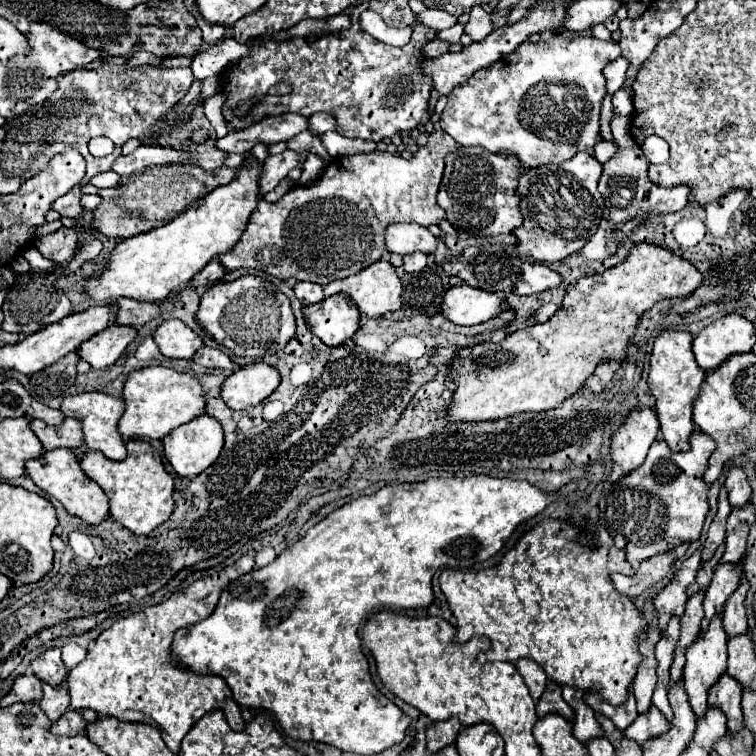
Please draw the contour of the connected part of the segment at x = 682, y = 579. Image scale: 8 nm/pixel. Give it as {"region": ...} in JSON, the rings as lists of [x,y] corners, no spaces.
{"region":[[[697,550],[691,558],[687,558],[681,568],[675,572],[673,580],[655,596],[653,604],[657,608],[657,616],[659,616],[659,628],[665,630],[667,622],[671,620],[671,616],[681,616],[685,610],[685,602],[687,602],[687,586],[695,582],[695,574],[701,566],[701,550]]]}

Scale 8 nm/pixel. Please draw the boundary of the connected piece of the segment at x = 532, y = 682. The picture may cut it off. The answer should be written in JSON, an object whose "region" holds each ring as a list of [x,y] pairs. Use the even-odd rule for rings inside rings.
{"region":[[[529,658],[517,660],[515,666],[521,672],[521,676],[523,676],[523,680],[525,680],[525,684],[527,684],[527,688],[529,688],[529,692],[533,696],[533,700],[537,702],[539,696],[543,694],[543,690],[545,690],[545,682],[547,682],[547,676],[545,676],[543,668],[537,662],[529,660]]]}

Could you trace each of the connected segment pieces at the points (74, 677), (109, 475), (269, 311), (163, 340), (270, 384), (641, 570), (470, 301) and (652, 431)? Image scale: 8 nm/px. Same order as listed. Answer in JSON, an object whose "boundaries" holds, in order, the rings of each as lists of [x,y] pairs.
{"boundaries":[[[[249,550],[233,566],[217,576],[195,580],[189,588],[175,592],[167,602],[151,606],[139,614],[117,620],[109,630],[101,632],[89,648],[85,660],[67,674],[67,690],[73,710],[95,710],[99,716],[113,716],[123,722],[153,724],[161,730],[163,742],[179,754],[183,736],[191,726],[211,710],[223,710],[229,726],[237,732],[245,728],[241,708],[223,678],[197,676],[177,670],[169,664],[169,648],[179,628],[193,626],[213,614],[221,592],[235,578],[251,572],[255,566],[255,550]]],[[[143,440],[127,442],[127,458],[121,462],[105,458],[101,452],[87,452],[81,460],[83,472],[101,486],[101,490],[109,498],[111,518],[121,522],[133,534],[149,534],[159,524],[169,520],[175,502],[173,502],[173,478],[165,472],[161,456],[155,452],[151,444]]],[[[241,276],[233,282],[213,284],[199,302],[195,314],[201,328],[221,346],[235,352],[235,356],[265,356],[281,352],[283,346],[295,338],[295,318],[289,298],[277,286],[261,276]]],[[[165,320],[153,332],[153,340],[163,356],[181,360],[191,360],[193,354],[203,346],[201,338],[181,320]]],[[[249,364],[231,374],[221,388],[221,396],[225,404],[233,410],[247,410],[261,404],[269,398],[277,386],[281,384],[281,376],[277,368],[269,364]]],[[[683,542],[681,546],[677,546],[677,548],[669,550],[669,552],[663,552],[663,554],[657,554],[653,558],[643,560],[633,576],[611,574],[611,580],[613,580],[613,584],[615,584],[615,588],[619,592],[627,594],[629,598],[635,598],[641,592],[645,592],[647,588],[651,588],[651,584],[657,584],[665,576],[669,576],[675,560],[683,558],[687,548],[689,548],[689,542]]],[[[465,284],[451,286],[441,302],[441,314],[457,326],[475,326],[503,312],[503,300],[487,290]]],[[[633,408],[617,434],[611,438],[611,460],[613,468],[609,482],[633,472],[645,460],[649,446],[659,436],[659,420],[651,408]]]]}

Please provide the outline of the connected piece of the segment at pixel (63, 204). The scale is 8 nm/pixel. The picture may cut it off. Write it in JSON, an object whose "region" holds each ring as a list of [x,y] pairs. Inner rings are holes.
{"region":[[[75,186],[75,188],[69,190],[65,196],[57,198],[57,200],[51,204],[51,208],[57,210],[61,216],[69,216],[69,218],[79,216],[79,214],[83,212],[83,206],[79,204],[79,198],[81,198],[79,188],[81,188],[81,186]]]}

